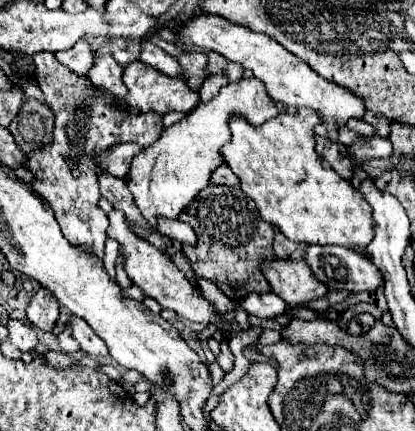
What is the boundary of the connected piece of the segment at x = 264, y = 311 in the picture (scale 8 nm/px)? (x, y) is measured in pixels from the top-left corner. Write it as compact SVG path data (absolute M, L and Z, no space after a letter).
M249 292L241 300L241 306L247 310L247 314L251 314L255 318L261 318L261 320L275 318L275 316L283 314L285 308L287 308L287 304L275 292L263 292L263 294Z

